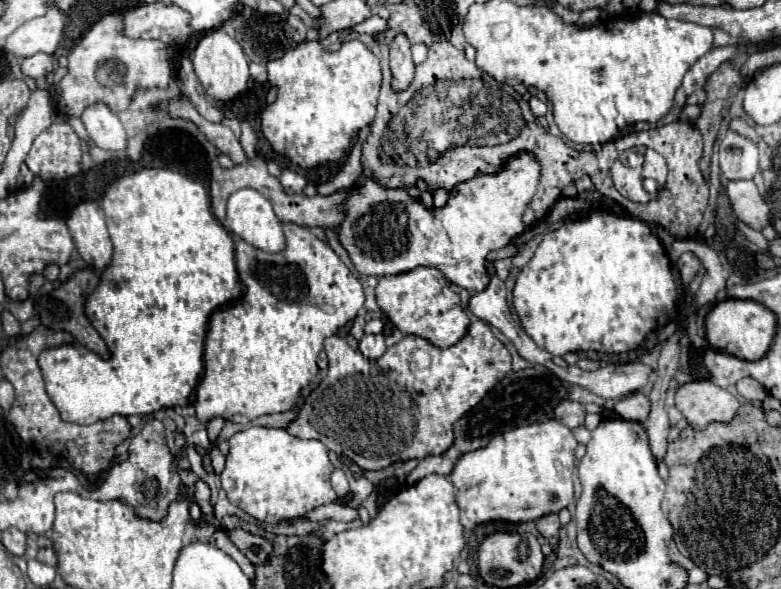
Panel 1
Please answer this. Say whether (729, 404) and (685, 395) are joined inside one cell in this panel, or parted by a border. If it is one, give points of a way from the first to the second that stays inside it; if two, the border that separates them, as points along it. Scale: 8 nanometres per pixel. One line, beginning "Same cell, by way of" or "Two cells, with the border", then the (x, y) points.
Same cell, by way of (712, 403)

